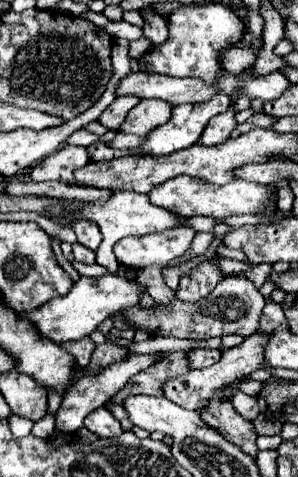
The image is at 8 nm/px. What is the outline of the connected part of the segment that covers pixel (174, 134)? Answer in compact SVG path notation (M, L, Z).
M218 94L208 102L176 106L172 118L156 128L156 132L150 132L136 150L148 156L164 156L180 150L182 146L192 146L198 142L208 120L226 112L228 106L230 98L224 94Z

